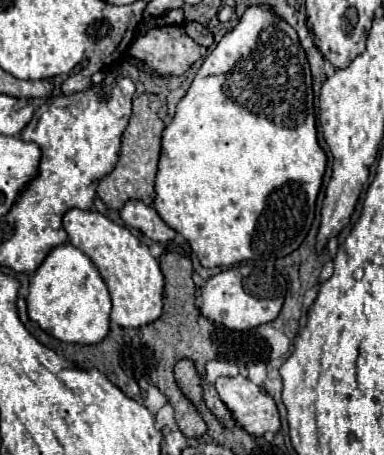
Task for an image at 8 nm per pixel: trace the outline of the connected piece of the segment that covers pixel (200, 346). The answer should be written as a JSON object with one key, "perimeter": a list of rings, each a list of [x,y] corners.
{"perimeter":[[[165,252],[165,254],[161,254],[159,264],[161,264],[161,272],[165,276],[163,316],[157,322],[141,327],[139,337],[144,345],[153,349],[157,359],[157,367],[149,375],[151,383],[155,383],[159,390],[167,396],[169,404],[173,406],[179,430],[187,438],[199,438],[199,436],[205,434],[207,426],[201,420],[201,416],[197,414],[197,410],[193,408],[193,404],[183,396],[183,392],[179,392],[179,386],[175,384],[175,378],[173,378],[173,366],[179,360],[189,358],[189,360],[195,362],[195,366],[199,370],[199,376],[203,376],[205,364],[217,356],[217,352],[211,344],[213,322],[207,320],[205,316],[201,316],[199,308],[195,306],[195,284],[191,280],[191,274],[193,274],[191,260],[183,254],[177,254],[177,252]]]}

